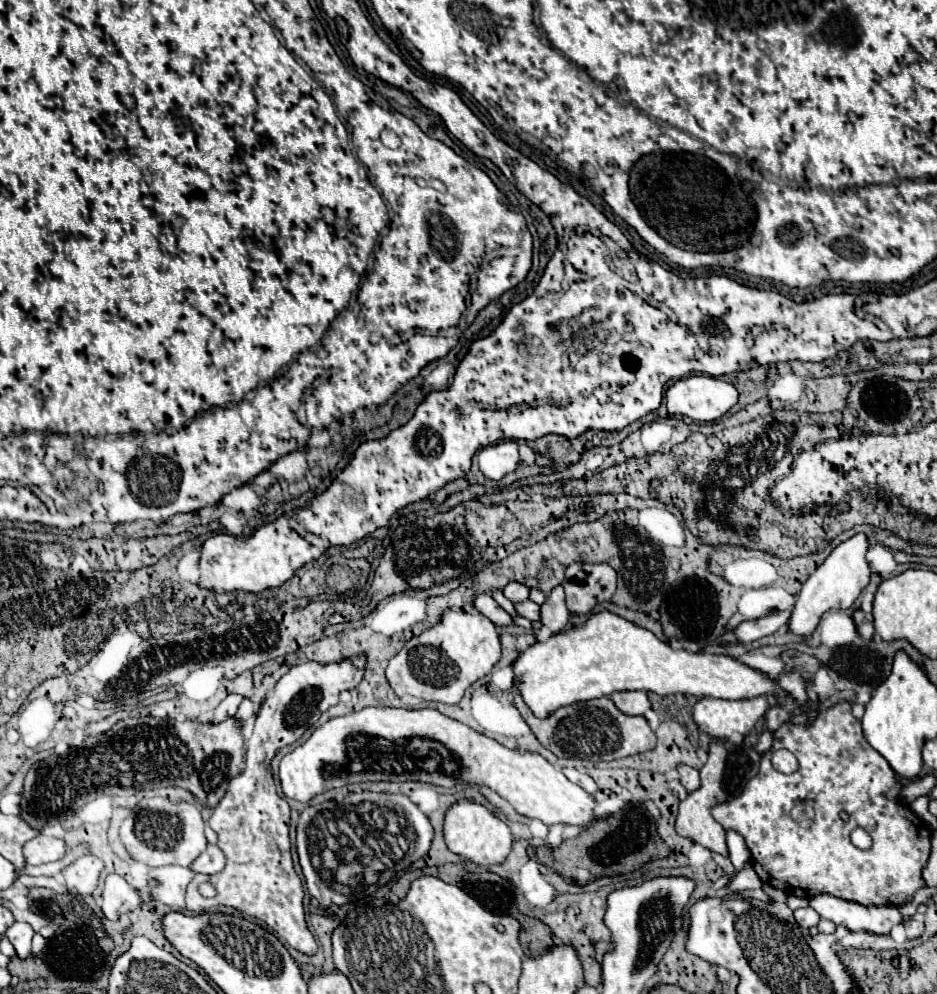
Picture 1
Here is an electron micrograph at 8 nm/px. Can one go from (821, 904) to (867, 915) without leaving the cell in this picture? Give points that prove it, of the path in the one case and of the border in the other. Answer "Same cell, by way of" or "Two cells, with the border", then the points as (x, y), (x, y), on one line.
Same cell, by way of (844, 914)

